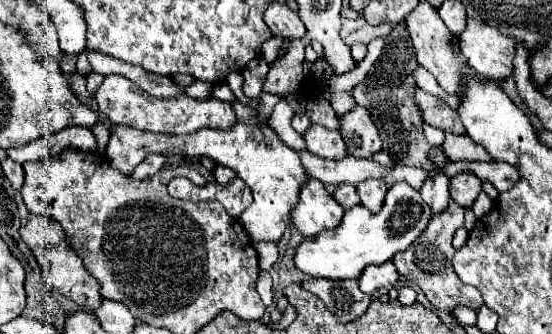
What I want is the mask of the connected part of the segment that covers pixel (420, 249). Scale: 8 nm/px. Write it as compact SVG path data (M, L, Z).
M449 202L449 206L445 208L445 212L441 216L433 216L429 226L425 228L425 232L421 234L421 238L417 238L417 242L413 242L413 246L409 246L409 250L397 252L393 256L393 264L397 266L397 272L407 278L409 282L417 284L427 300L443 312L453 312L457 306L467 306L471 310L479 310L483 306L483 298L481 292L473 286L463 284L455 270L453 270L453 256L455 256L455 248L453 248L453 236L457 232L457 228L463 226L463 208L457 202Z

